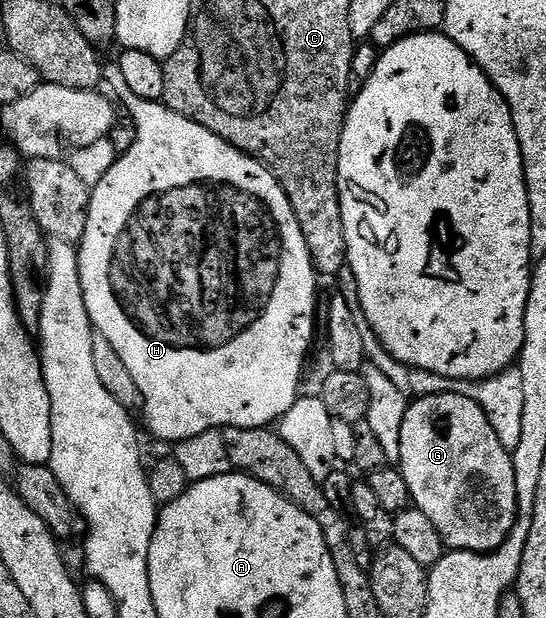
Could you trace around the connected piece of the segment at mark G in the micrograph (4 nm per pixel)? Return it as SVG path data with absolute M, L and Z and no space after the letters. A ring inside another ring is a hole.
M438 393L414 398L405 411L401 426L401 451L398 464L409 483L414 508L433 522L448 550L464 549L474 553L493 553L505 543L519 515L517 479L513 475L511 453L497 439L493 423L485 411L464 393Z

